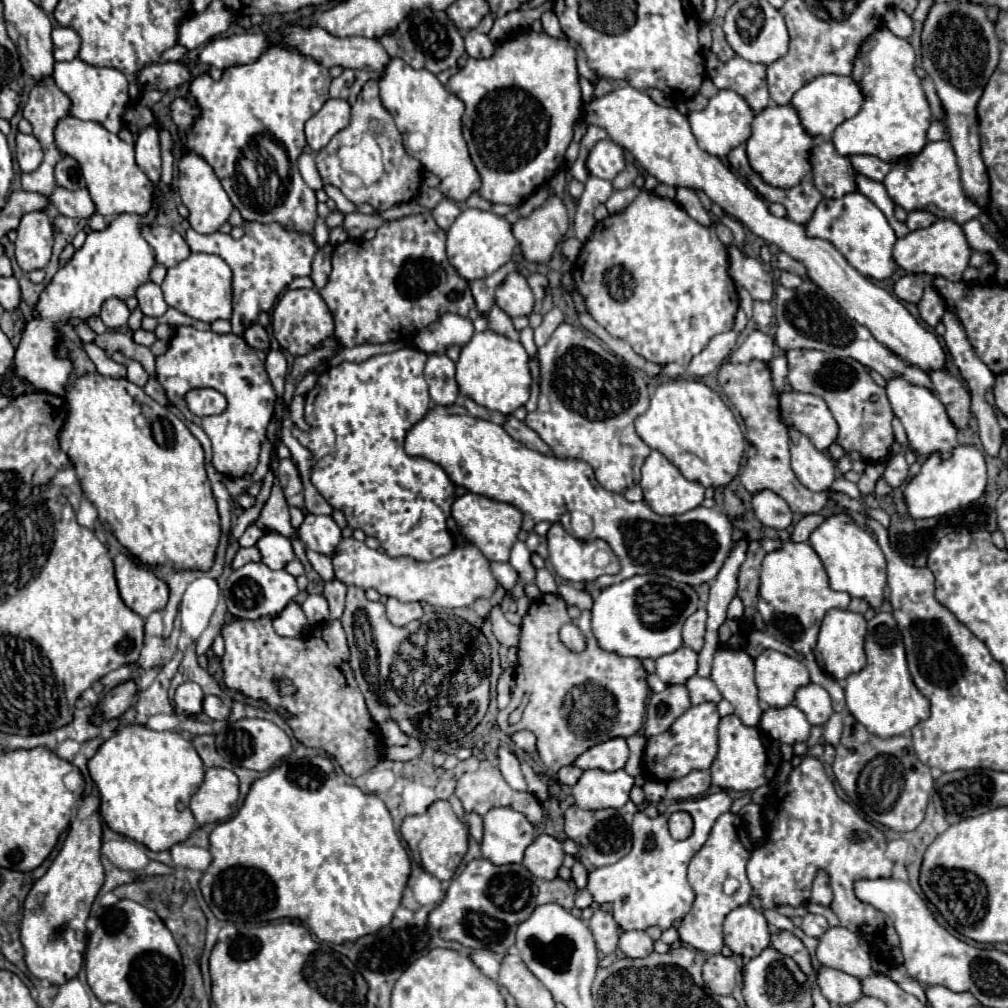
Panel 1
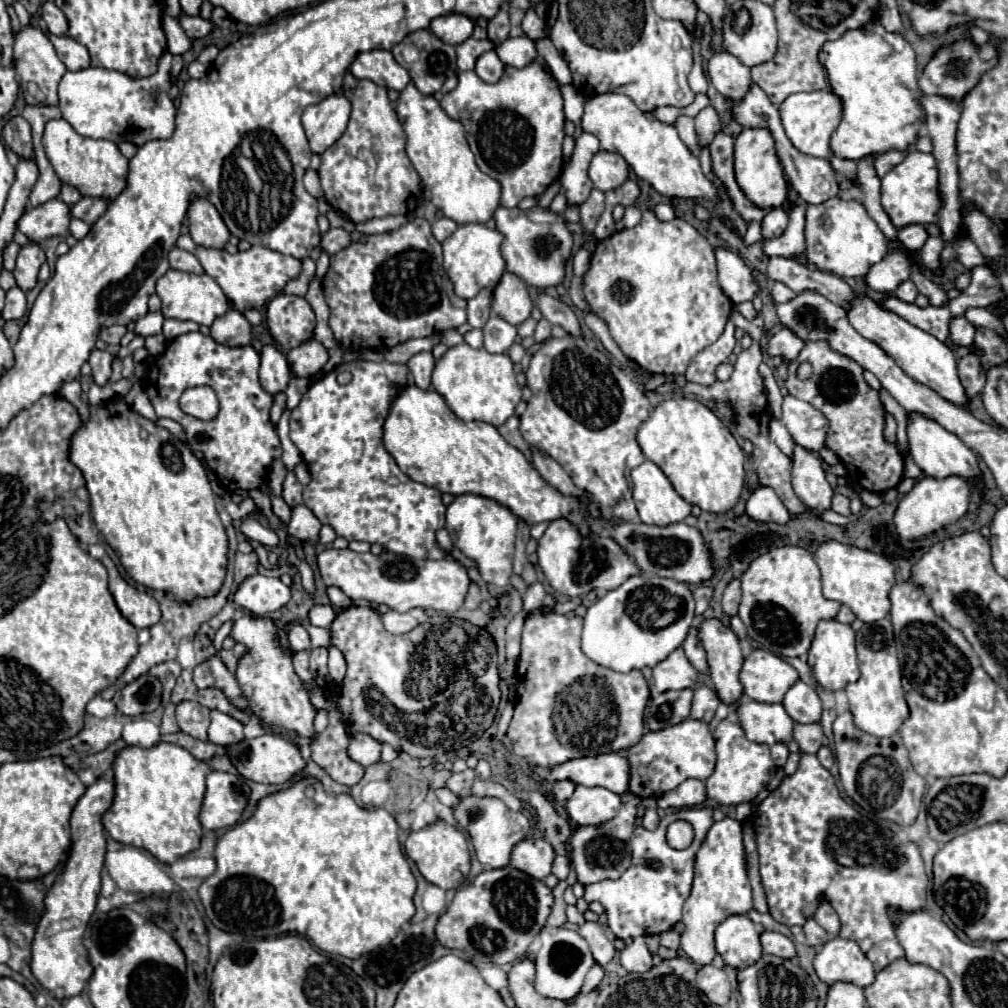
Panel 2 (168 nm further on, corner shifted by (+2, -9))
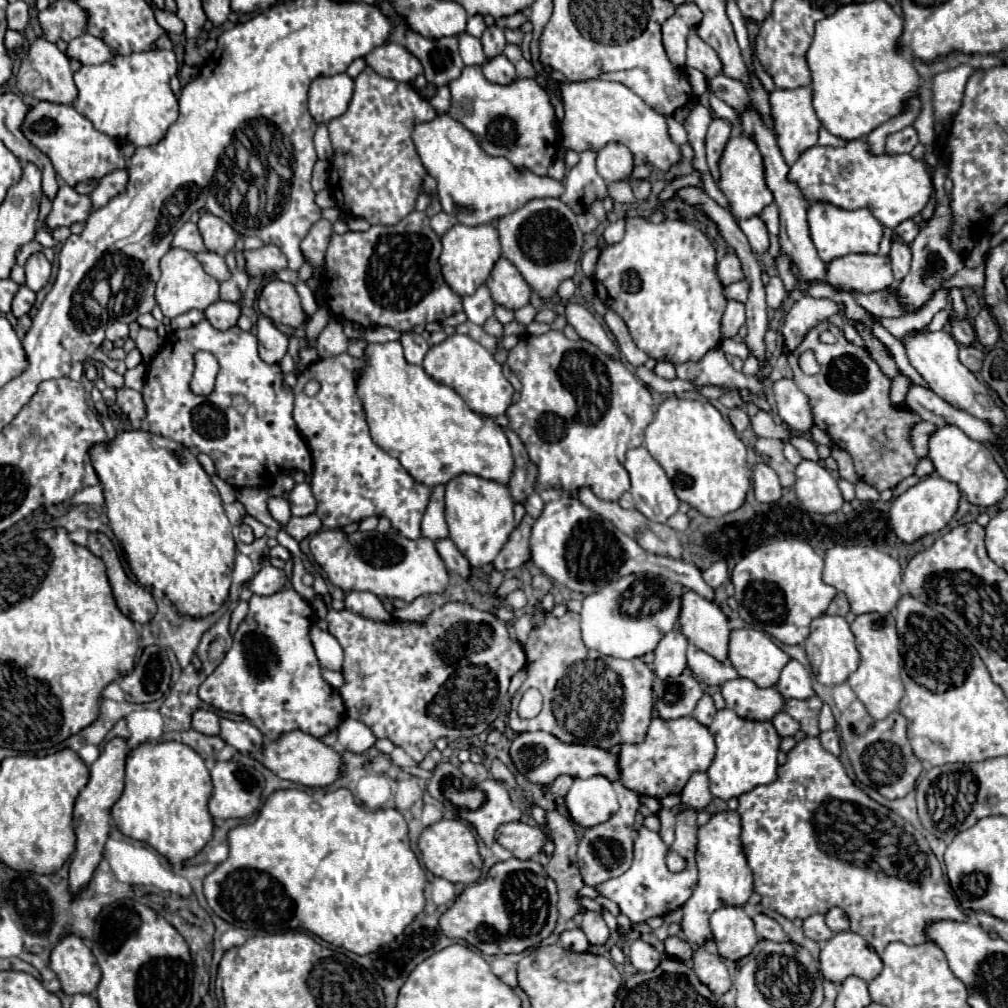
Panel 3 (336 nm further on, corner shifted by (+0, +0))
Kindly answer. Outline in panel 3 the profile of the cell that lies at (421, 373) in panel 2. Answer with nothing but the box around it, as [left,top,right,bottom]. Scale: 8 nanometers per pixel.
[401,333,429,365]

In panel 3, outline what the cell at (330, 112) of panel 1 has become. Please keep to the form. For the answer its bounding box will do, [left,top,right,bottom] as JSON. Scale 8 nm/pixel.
[309,73,353,125]

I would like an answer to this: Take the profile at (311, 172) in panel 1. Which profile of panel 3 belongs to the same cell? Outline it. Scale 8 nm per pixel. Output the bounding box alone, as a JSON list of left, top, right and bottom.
[313,160,329,191]

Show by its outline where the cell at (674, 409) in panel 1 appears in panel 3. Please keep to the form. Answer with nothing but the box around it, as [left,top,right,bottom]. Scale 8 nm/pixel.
[645,395,751,517]

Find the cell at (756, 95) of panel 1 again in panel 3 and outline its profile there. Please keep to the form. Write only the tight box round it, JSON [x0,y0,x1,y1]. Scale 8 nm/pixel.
[687,31,723,79]

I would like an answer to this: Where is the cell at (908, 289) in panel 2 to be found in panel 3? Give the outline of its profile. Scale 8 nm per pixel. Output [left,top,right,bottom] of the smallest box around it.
[889,243,911,283]

